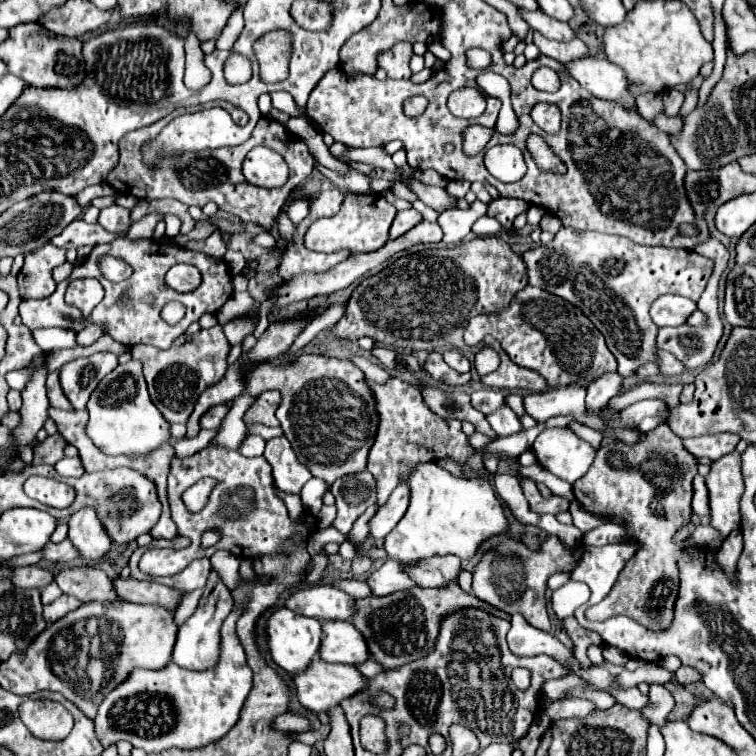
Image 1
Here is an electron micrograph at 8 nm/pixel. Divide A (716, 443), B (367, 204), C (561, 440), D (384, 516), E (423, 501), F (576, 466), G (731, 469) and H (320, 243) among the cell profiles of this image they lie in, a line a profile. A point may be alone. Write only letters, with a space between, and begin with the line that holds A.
A
B H
C F
D
E
G

